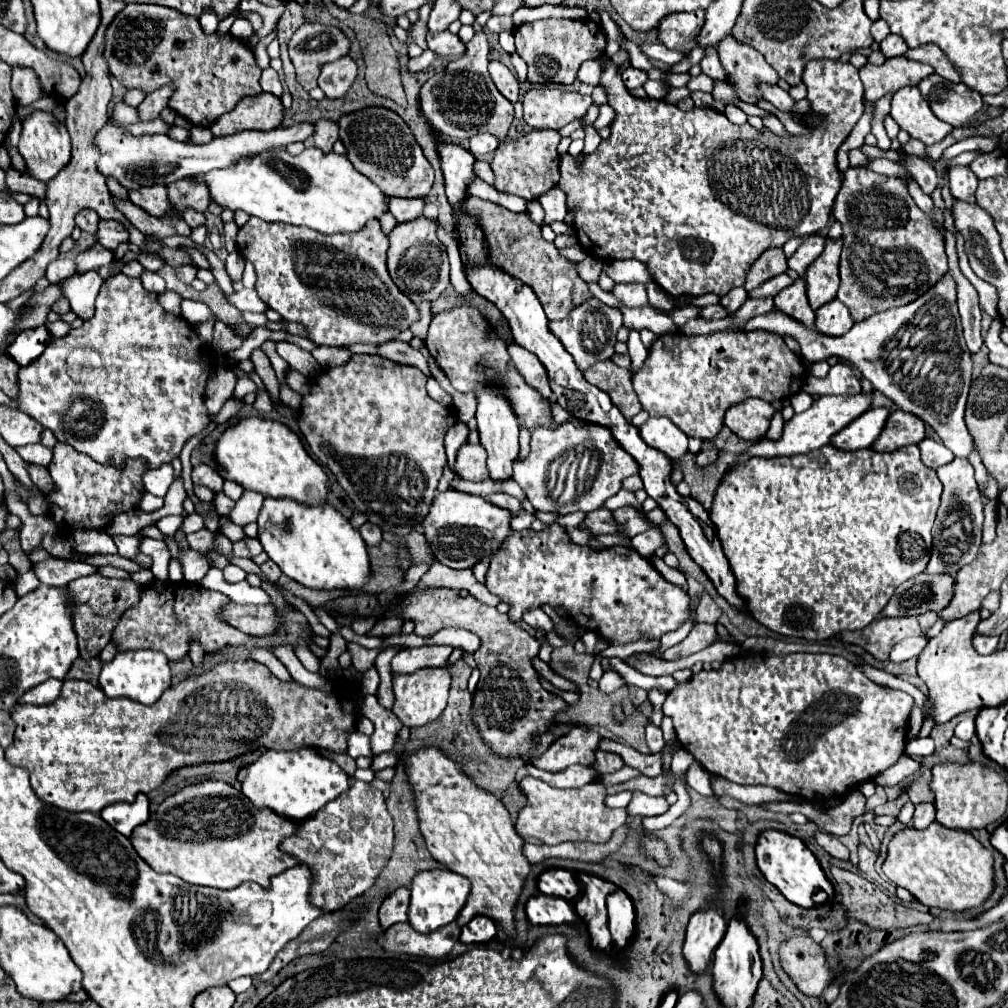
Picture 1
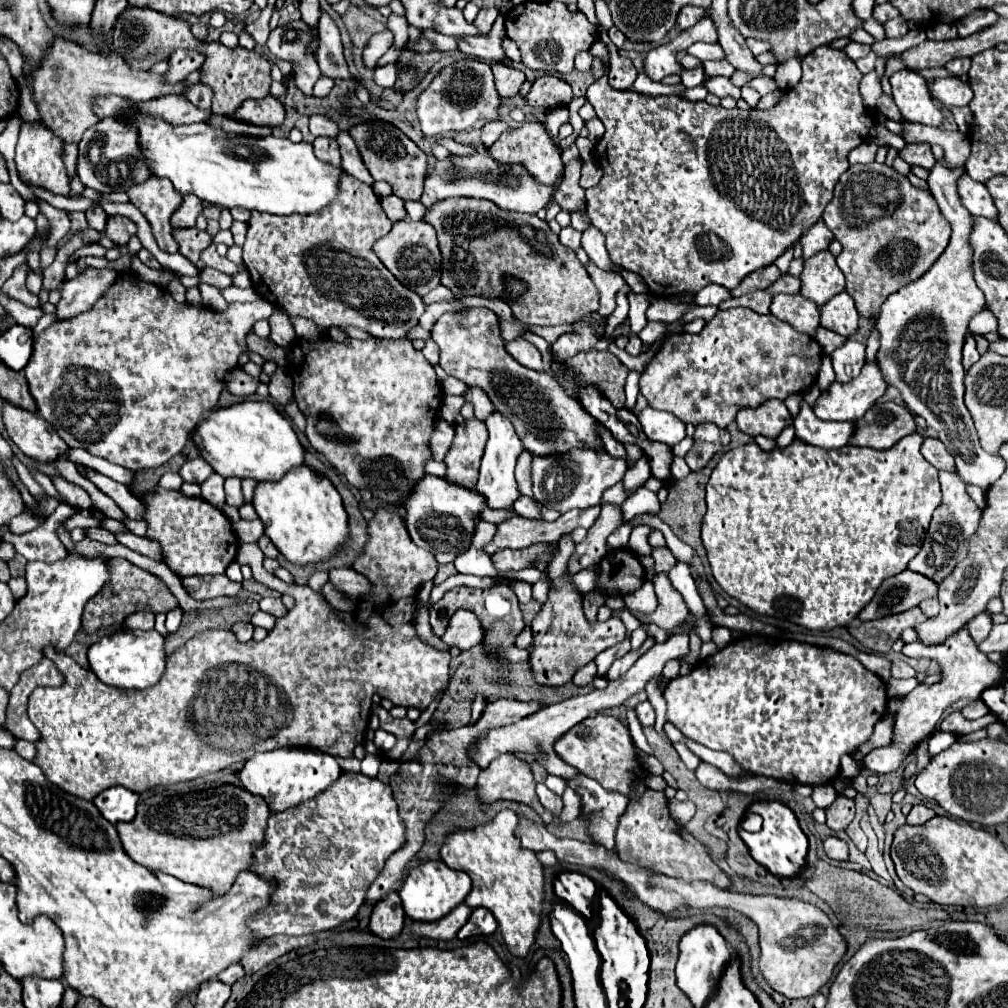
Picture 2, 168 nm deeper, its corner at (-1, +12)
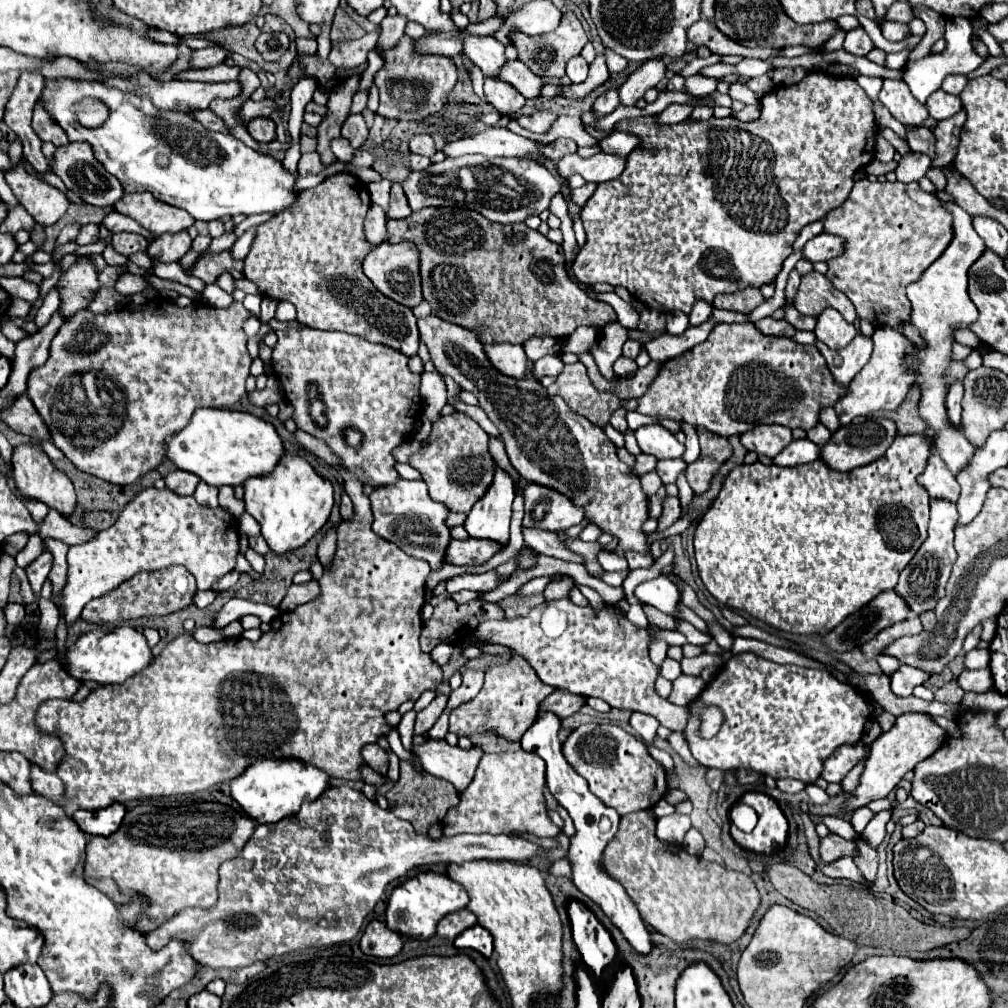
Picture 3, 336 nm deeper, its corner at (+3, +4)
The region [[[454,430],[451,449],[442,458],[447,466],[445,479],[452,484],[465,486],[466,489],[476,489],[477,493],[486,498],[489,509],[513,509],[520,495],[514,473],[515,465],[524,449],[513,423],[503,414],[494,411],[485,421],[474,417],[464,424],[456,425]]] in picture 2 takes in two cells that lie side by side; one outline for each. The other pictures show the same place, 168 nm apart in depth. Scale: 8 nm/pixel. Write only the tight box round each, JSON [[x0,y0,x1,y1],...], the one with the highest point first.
[[475,411,524,510],[442,418,488,489]]

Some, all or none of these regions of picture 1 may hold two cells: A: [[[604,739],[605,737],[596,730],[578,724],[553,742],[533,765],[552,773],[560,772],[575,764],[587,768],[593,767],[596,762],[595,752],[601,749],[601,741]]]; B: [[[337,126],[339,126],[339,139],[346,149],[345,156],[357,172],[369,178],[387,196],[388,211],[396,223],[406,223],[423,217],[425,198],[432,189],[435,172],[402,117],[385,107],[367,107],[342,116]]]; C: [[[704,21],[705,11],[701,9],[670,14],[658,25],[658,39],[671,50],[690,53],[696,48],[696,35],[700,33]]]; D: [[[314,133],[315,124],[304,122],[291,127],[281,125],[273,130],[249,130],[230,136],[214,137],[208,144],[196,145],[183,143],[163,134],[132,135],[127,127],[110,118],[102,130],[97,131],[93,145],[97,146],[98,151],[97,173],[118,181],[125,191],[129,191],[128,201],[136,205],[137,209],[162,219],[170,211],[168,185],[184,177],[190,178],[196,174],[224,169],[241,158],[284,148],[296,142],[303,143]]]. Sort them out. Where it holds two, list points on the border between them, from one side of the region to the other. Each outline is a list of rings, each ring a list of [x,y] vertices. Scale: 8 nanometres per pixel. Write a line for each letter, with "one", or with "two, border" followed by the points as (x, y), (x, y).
A: one
B: two, border (387, 197), (422, 197), (424, 199)
C: one
D: two, border (166, 187), (157, 184), (142, 186), (129, 191)

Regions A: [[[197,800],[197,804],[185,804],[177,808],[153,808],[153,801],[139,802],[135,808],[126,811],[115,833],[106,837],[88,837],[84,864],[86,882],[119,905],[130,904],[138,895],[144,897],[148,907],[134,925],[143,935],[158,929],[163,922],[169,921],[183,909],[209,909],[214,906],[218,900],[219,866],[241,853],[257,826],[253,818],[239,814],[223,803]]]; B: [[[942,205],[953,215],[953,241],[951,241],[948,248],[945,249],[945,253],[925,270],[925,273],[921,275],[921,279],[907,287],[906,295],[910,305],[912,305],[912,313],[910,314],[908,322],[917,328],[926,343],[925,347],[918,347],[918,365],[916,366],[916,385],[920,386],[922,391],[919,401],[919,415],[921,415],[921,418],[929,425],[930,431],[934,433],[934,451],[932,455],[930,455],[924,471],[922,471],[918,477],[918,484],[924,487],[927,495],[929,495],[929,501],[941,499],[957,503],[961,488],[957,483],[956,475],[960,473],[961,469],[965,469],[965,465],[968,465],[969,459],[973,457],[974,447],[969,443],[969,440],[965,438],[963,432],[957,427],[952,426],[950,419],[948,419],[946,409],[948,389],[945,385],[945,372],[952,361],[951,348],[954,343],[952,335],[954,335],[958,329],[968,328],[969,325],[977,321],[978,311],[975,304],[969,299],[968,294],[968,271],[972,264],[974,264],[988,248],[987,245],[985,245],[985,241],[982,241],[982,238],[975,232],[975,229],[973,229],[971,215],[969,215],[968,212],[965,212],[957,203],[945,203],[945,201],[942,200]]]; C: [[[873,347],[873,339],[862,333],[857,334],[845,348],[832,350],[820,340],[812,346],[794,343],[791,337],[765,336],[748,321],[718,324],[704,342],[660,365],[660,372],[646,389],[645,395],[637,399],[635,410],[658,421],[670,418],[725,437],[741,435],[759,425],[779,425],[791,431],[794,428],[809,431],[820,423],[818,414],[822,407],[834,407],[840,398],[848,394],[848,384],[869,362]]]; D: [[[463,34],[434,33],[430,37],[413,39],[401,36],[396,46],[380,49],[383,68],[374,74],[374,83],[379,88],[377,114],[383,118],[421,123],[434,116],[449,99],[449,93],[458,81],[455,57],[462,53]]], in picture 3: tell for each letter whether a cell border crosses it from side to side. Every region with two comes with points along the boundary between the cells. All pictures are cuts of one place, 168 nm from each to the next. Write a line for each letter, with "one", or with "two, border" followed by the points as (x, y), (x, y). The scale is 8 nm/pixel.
A: one
B: two, border (933, 453), (944, 463), (955, 475)
C: two, border (815, 345), (816, 350), (825, 360), (833, 380), (837, 384), (847, 386)
D: two, border (416, 40), (415, 48), (419, 51), (439, 53), (454, 58)

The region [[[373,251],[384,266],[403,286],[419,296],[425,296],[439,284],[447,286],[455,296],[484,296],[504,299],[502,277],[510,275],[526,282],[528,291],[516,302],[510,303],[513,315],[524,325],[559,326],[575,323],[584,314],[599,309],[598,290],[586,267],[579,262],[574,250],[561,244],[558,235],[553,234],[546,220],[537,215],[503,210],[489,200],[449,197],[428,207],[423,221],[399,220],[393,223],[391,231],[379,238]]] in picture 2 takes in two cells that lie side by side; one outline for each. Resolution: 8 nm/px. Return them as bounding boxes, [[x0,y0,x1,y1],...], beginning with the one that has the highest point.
[[424,197,598,325],[373,217,442,296]]

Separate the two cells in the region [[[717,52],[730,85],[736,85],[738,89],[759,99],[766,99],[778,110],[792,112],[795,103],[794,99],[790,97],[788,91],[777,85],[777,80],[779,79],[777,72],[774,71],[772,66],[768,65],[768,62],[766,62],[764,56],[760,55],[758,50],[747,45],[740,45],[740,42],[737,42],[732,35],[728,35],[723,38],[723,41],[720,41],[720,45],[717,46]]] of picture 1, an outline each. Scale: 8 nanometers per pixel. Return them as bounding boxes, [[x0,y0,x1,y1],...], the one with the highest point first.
[[717,35,779,99],[758,83,795,112]]

